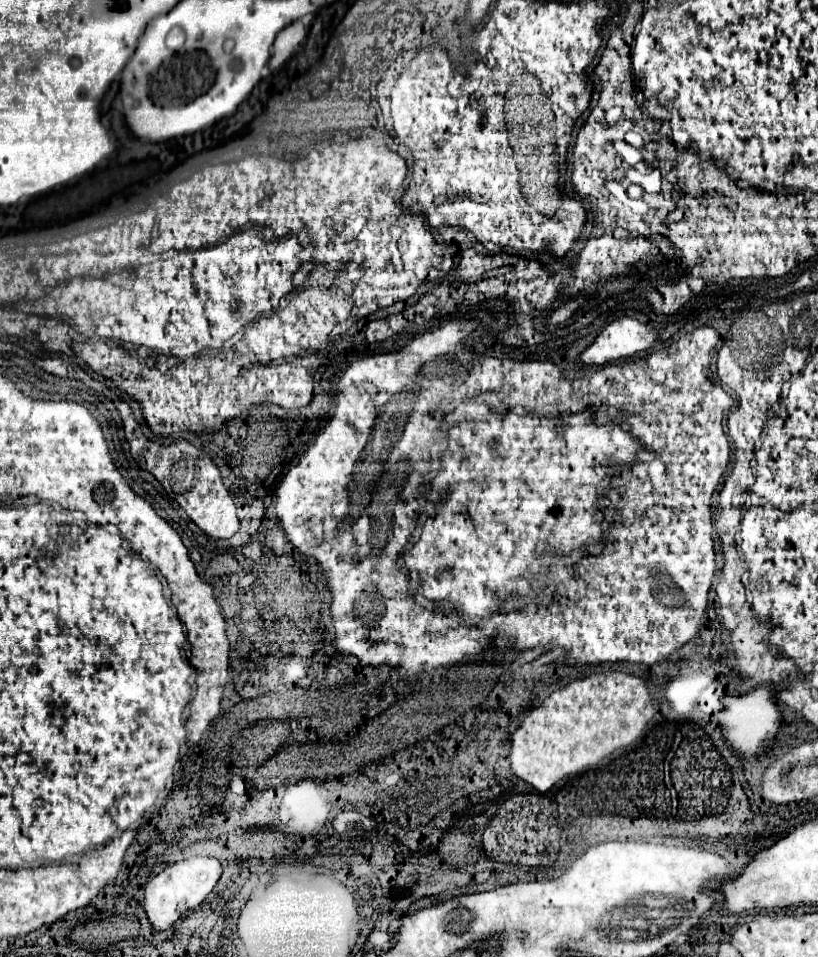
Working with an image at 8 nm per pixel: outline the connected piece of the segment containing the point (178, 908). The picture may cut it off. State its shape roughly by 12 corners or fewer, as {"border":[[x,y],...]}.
{"border":[[212,857],[168,865],[142,903],[166,931],[218,883]]}

